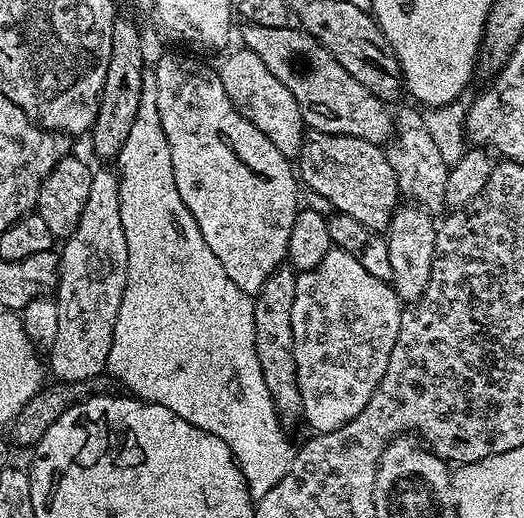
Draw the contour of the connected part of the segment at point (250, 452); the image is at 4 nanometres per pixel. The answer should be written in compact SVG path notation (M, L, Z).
M154 74L143 76L137 121L133 121L129 138L125 140L125 145L121 145L117 174L121 225L125 229L129 261L127 284L113 329L113 345L109 345L107 371L113 373L136 398L164 405L189 421L189 425L221 437L221 441L229 445L245 477L252 500L258 501L291 470L293 446L258 364L252 296L239 291L237 285L229 281L225 269L221 269L221 261L217 261L217 257L213 257L213 249L205 245L205 237L201 237L197 221L189 213L185 201L181 201L181 193L177 193L169 141L165 141L165 129L161 129L161 117L157 113L157 81Z

